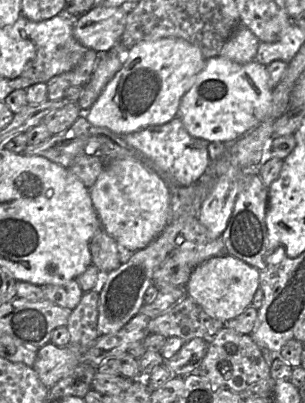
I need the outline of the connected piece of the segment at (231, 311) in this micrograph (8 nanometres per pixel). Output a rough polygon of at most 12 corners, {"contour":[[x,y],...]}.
{"contour":[[230,255],[195,267],[185,285],[226,323],[248,308],[260,271]]}

